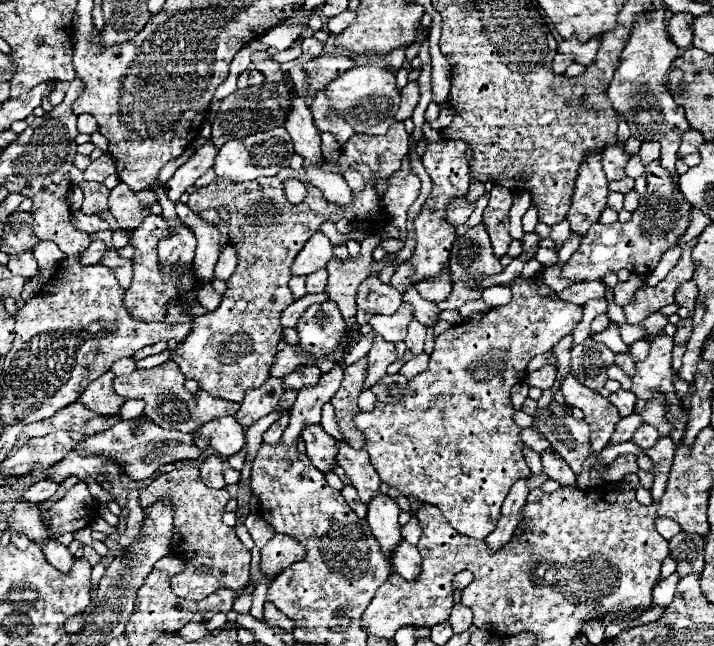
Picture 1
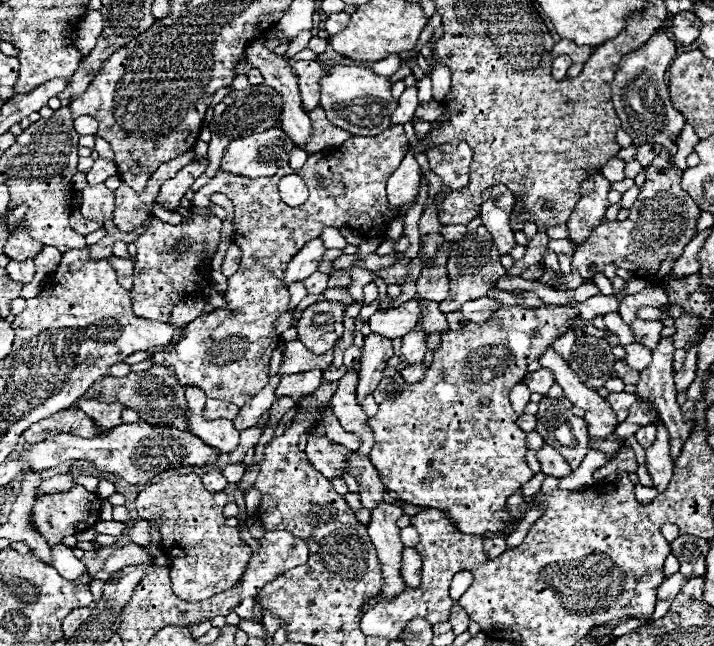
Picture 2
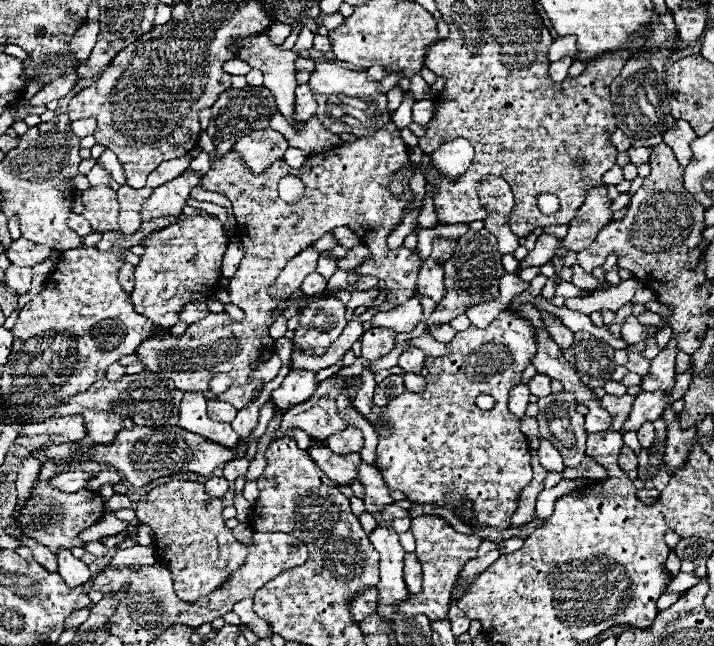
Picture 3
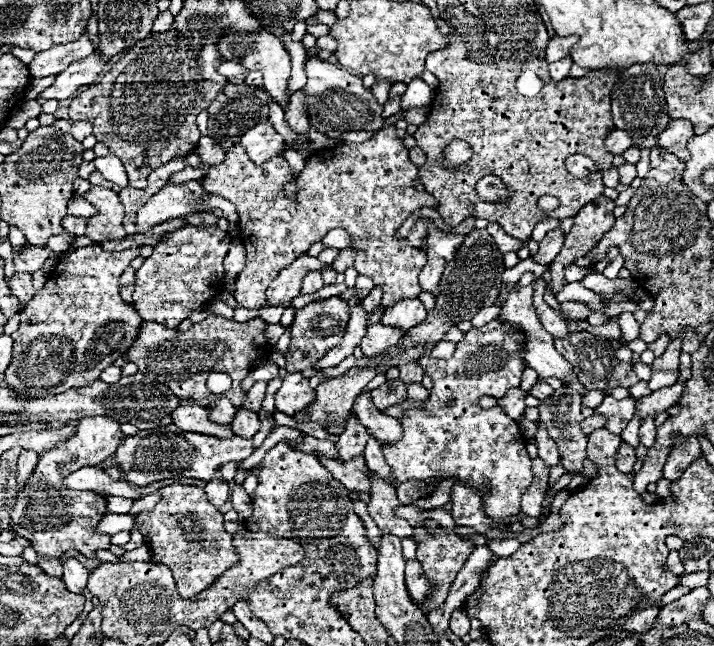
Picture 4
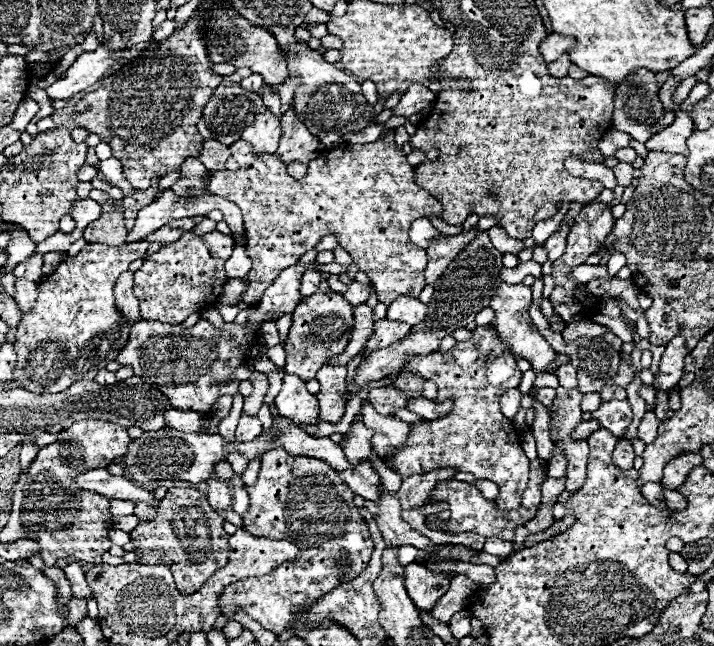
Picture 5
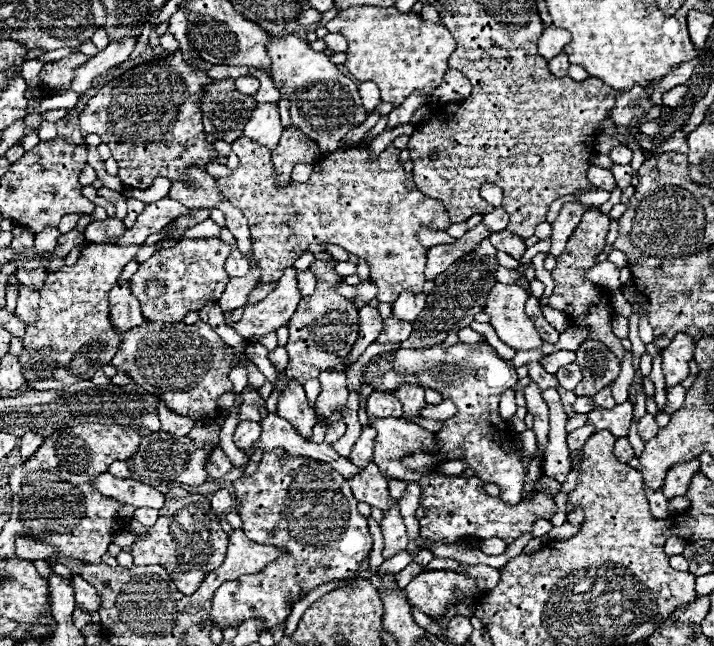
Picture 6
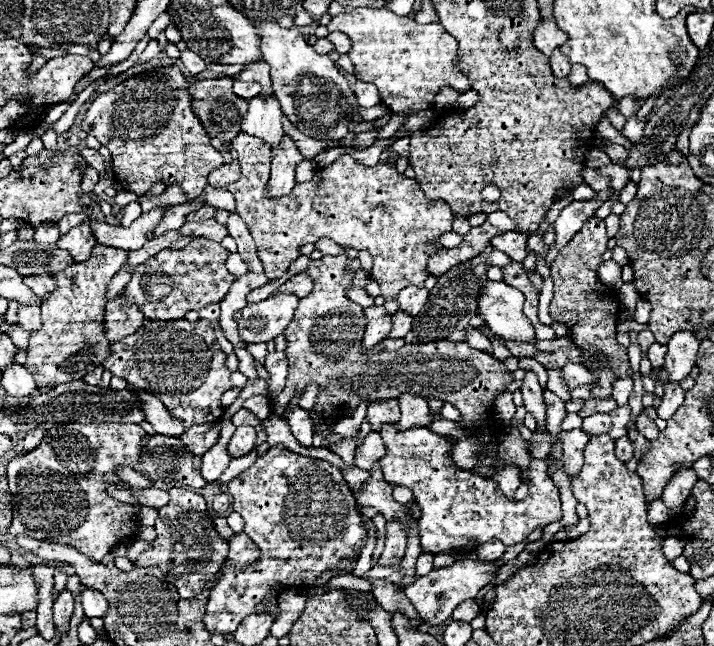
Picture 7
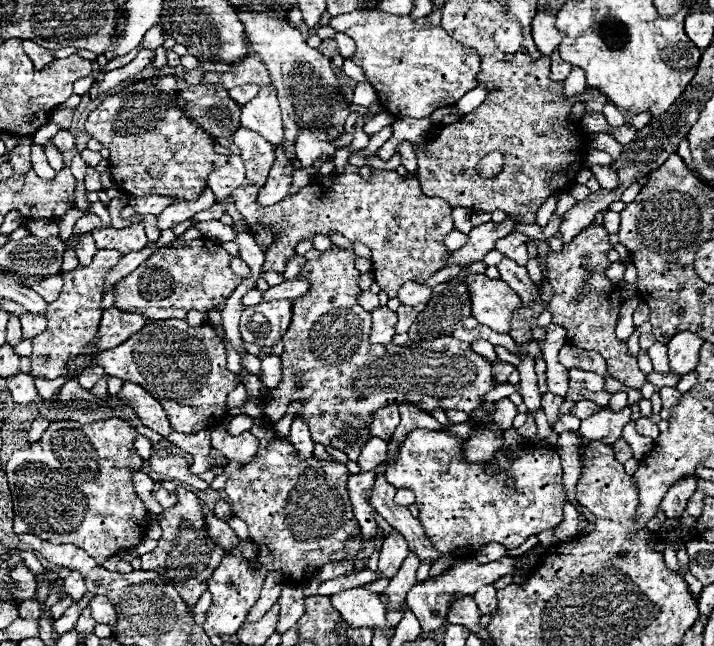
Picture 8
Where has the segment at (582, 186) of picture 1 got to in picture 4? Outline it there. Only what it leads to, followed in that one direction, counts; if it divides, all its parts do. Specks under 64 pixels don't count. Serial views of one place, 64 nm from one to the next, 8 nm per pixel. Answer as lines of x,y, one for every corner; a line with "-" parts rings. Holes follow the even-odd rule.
598,196
596,200
582,206
580,212
574,216
574,226
568,232
560,254
550,264
554,294
558,294
566,284
564,268
570,266
574,260
582,258
584,252
596,246
600,242
600,236
608,232
608,228
612,228
614,224
612,210
614,210
614,202
604,196

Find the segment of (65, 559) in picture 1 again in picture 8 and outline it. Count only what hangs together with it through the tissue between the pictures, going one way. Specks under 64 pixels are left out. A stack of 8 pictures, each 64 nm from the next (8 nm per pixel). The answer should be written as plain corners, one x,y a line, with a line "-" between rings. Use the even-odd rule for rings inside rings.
94,594
88,602
88,608
90,608
90,614
96,622
100,624
112,624
116,612
114,612
114,606
110,604
110,600
106,596
98,596

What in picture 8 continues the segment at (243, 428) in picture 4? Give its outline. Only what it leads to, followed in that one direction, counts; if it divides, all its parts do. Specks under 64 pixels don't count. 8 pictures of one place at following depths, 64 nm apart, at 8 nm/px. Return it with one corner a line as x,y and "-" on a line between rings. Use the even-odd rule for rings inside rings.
214,428
211,432
211,444
218,448
228,460
236,460
242,464
248,464
256,452
258,452
258,438
250,432
242,432
238,436
227,436
226,431

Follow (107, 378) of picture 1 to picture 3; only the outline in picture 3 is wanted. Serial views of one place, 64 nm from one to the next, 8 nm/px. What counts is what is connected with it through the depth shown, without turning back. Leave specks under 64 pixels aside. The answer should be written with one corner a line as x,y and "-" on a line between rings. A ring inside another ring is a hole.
86,408
84,422
86,422
88,436
82,438
80,444
108,444
116,428
122,428
122,418
116,412
96,412

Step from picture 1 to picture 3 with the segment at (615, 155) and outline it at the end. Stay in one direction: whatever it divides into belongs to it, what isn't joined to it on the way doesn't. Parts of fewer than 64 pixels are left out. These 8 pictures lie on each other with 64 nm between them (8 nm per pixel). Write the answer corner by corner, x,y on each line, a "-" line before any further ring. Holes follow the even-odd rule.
614,164
614,166
602,176
602,182
608,184
608,186
616,186
616,184
620,184
622,180
624,180
624,176
622,176
622,166
618,166
618,164

